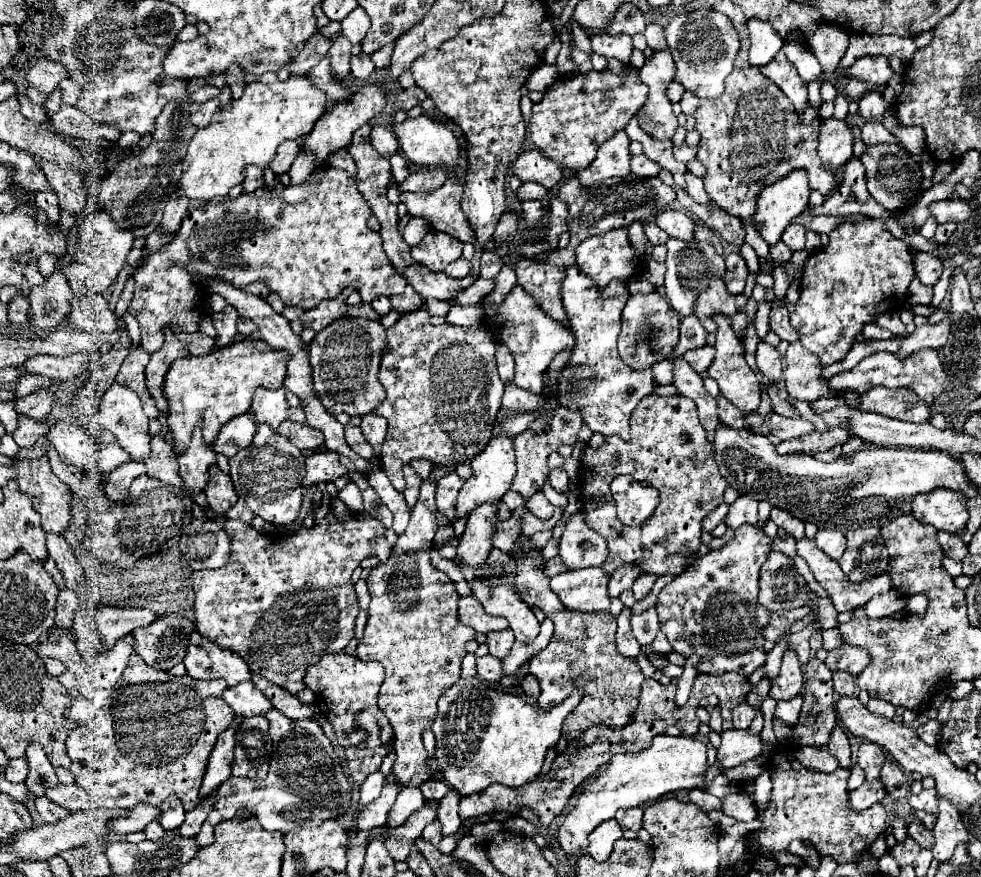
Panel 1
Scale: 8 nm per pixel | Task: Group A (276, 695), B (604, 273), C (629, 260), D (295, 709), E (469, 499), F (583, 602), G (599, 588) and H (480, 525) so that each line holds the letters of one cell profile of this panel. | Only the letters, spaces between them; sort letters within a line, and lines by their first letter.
A D
B C
E
F G
H

